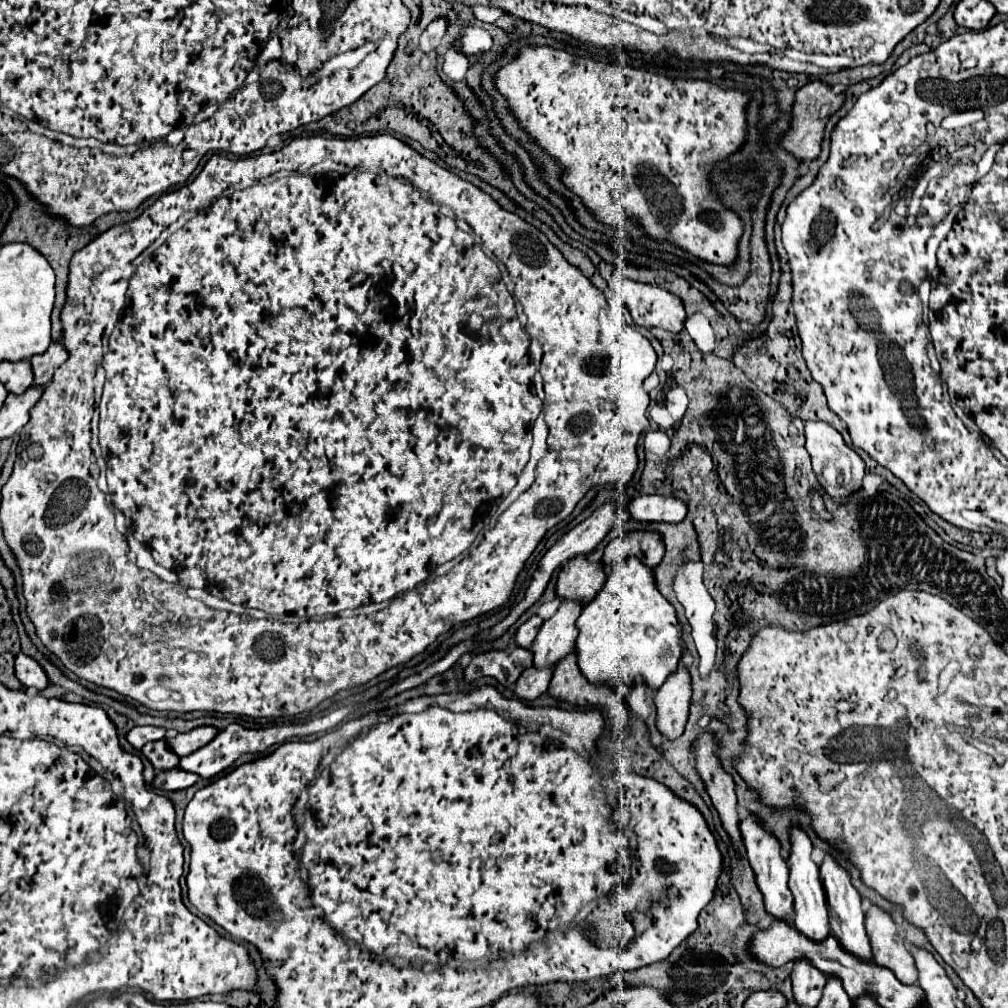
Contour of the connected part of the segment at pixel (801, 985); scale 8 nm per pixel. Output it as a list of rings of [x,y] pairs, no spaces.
[[[795,959],[791,981],[793,981],[793,995],[797,1003],[807,1007],[817,1007],[827,977],[821,971],[817,971],[817,967],[807,963],[807,959]]]

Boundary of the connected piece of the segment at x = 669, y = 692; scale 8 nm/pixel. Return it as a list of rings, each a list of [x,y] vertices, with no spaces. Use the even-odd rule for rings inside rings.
[[[683,657],[677,671],[657,689],[653,701],[657,707],[659,731],[669,739],[677,739],[685,729],[691,705],[691,675],[683,663]]]

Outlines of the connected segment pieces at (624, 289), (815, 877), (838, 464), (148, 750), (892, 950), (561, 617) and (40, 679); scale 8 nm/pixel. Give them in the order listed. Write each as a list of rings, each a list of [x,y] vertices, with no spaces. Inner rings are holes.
[[[623,277],[615,283],[615,293],[625,301],[635,325],[661,327],[667,331],[681,331],[685,323],[683,301],[655,283],[633,281]]]
[[[793,823],[789,829],[789,839],[791,839],[791,855],[789,855],[789,889],[795,897],[795,921],[793,925],[807,935],[813,941],[821,941],[829,935],[829,921],[827,921],[827,899],[825,899],[825,889],[823,883],[819,879],[819,869],[815,865],[815,861],[811,859],[811,851],[813,851],[813,843],[809,839],[809,835],[805,833],[805,829],[799,823]]]
[[[819,419],[817,421],[807,421],[805,423],[805,437],[807,437],[805,449],[811,455],[811,463],[813,463],[813,469],[817,473],[819,485],[835,501],[843,503],[843,499],[847,495],[851,495],[855,489],[861,487],[861,479],[863,479],[863,473],[865,473],[863,459],[849,445],[845,445],[841,433],[833,425],[829,425],[825,421],[819,421]]]
[[[159,739],[153,743],[147,743],[143,749],[143,755],[153,763],[155,771],[163,771],[163,769],[173,769],[179,763],[179,755],[173,755],[173,751],[169,751],[167,739]]]
[[[873,903],[865,913],[865,927],[877,965],[889,967],[901,983],[913,985],[917,981],[917,969],[891,915]]]
[[[561,599],[559,609],[551,619],[543,623],[537,635],[537,643],[533,645],[533,663],[535,667],[553,667],[559,659],[569,655],[575,649],[577,639],[577,619],[583,605],[571,599]]]
[[[19,653],[15,659],[15,675],[25,687],[35,687],[35,689],[45,689],[49,685],[49,677],[43,671],[43,667],[29,655]]]

